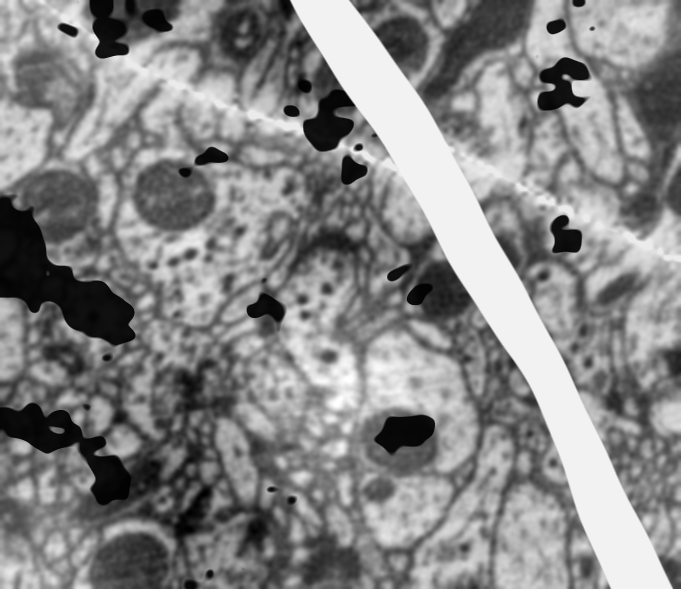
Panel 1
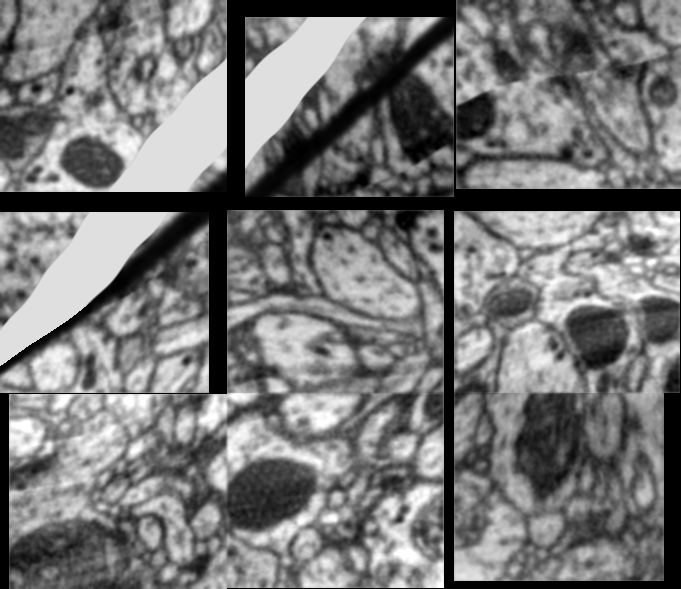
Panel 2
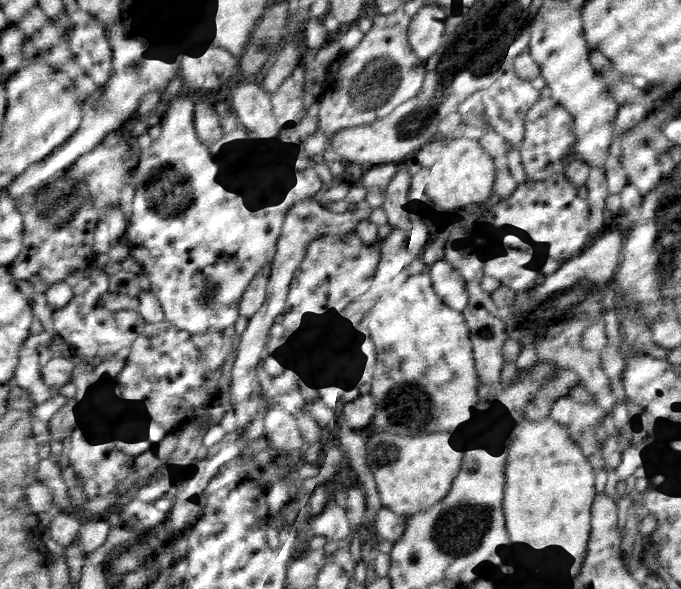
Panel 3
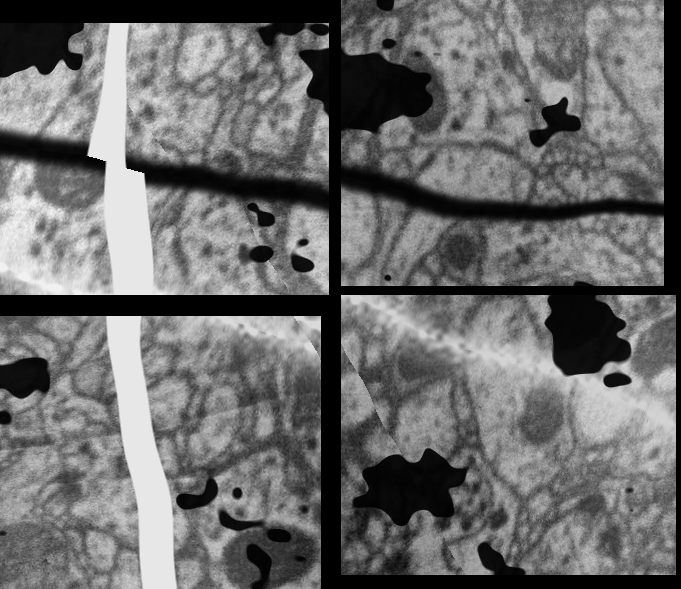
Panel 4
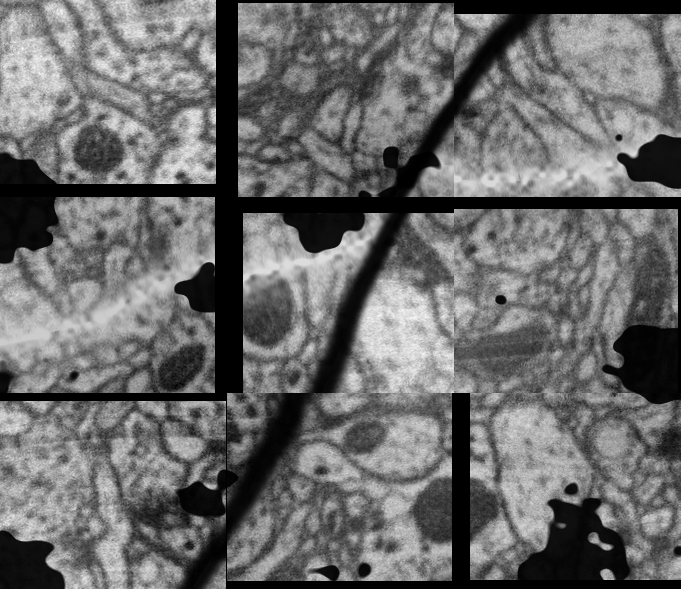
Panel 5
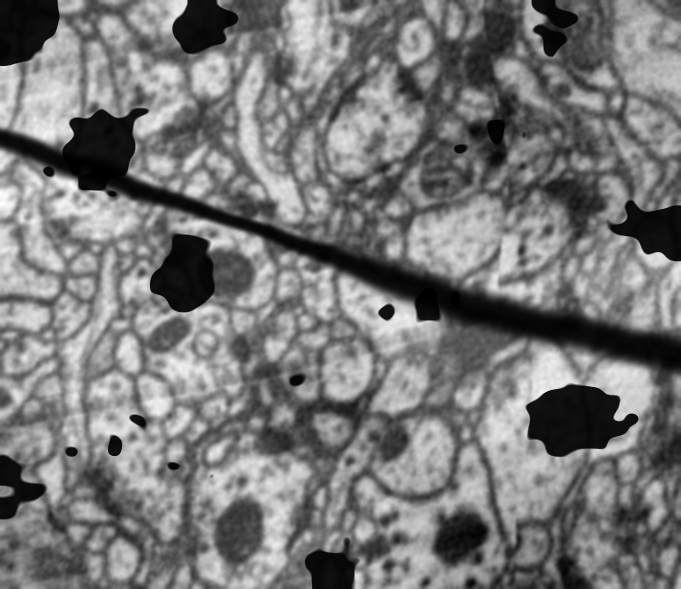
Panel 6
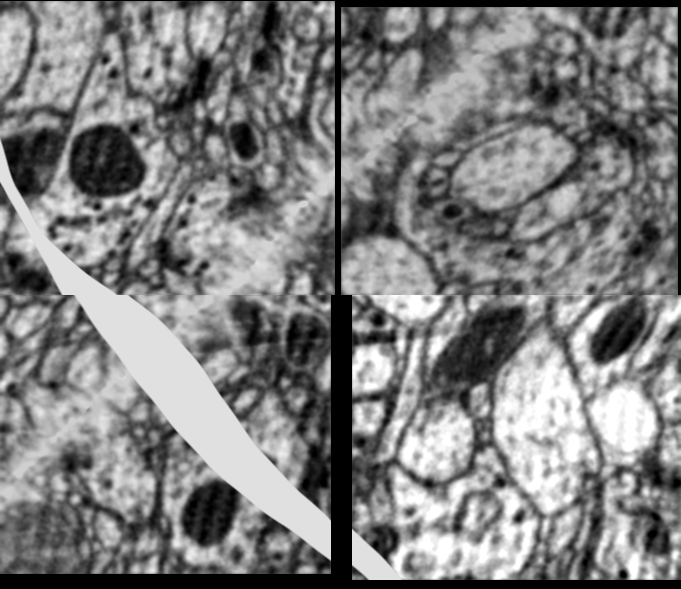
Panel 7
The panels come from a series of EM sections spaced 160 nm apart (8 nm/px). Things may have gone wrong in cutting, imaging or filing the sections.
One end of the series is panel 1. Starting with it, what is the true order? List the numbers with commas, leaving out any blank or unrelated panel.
1, 3, 5, 6, 7, 4, 2

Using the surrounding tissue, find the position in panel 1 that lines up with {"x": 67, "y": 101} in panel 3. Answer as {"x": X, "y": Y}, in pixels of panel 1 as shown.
{"x": 51, "y": 109}

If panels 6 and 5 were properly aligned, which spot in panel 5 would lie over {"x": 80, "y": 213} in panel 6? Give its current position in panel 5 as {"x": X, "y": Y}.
{"x": 82, "y": 237}

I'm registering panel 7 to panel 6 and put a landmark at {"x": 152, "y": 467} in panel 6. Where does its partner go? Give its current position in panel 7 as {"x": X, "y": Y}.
{"x": 123, "y": 457}

